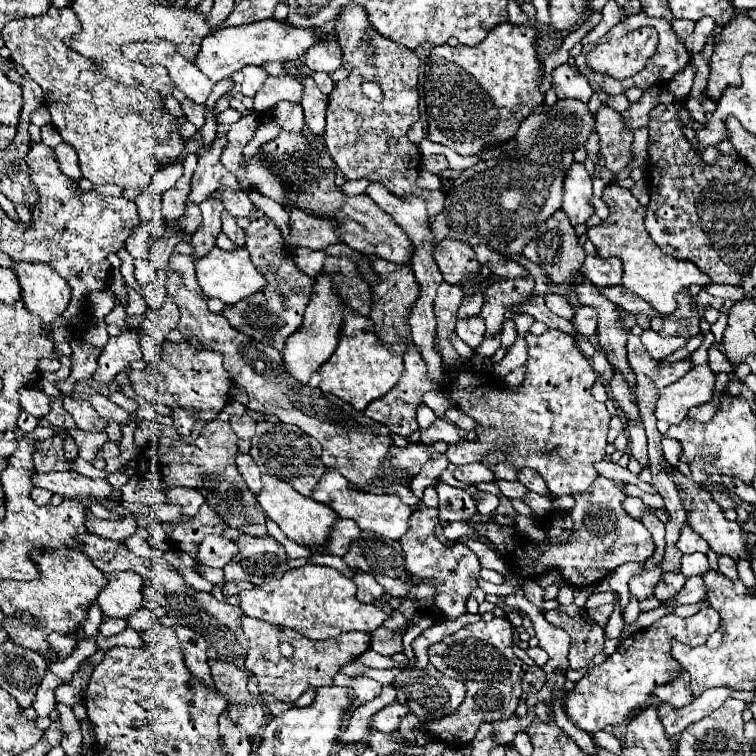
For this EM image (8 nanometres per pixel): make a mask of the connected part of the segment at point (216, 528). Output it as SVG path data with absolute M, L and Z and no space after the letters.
M203 503L199 513L191 519L181 521L179 525L175 525L173 537L171 537L171 547L189 553L193 559L197 559L197 549L199 543L203 541L203 537L207 533L223 533L229 525L223 521L223 517L213 511L213 507L209 503Z

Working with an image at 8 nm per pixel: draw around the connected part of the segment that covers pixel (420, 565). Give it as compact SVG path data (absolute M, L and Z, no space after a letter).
M419 507L413 511L409 521L409 531L401 537L401 547L405 553L405 569L411 577L421 579L421 583L435 587L435 595L431 601L431 609L439 619L455 621L457 617L467 613L467 599L471 597L471 589L477 587L481 565L475 561L475 553L467 545L445 547L437 535L435 527L439 525L439 511L431 507Z

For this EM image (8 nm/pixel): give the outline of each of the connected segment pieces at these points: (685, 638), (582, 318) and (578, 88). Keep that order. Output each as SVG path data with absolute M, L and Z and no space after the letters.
M709 607L685 619L677 615L665 615L651 627L633 633L617 647L617 651L611 657L607 657L601 665L595 665L591 675L575 683L575 691L569 693L565 703L567 715L579 729L591 735L605 729L607 725L627 723L631 715L635 717L649 705L655 687L671 683L681 677L683 667L673 659L671 643L679 641L687 643L689 647L705 645L707 637L719 627L719 623L721 623L719 613Z
M587 305L579 307L575 317L573 317L573 325L581 333L581 337L593 339L593 335L597 333L597 311L593 307L587 307Z
M563 63L553 71L553 85L559 99L577 97L587 103L589 97L593 95L589 79L581 75L575 65L569 65L569 63Z

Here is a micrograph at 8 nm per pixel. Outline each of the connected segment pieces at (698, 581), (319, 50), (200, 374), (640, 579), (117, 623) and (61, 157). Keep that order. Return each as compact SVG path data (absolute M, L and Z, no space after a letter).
M701 575L689 577L687 583L685 583L685 587L675 595L671 607L683 605L683 603L685 603L685 605L687 605L687 603L697 603L697 601L701 601L705 595L707 595L707 585L705 585L703 577L701 577Z
M325 43L325 47L313 47L313 51L305 53L305 65L311 71L331 73L343 67L343 51L339 43Z
M189 342L165 343L163 355L157 363L147 365L143 371L129 373L133 391L149 403L161 403L173 409L173 423L181 437L189 435L197 419L211 421L229 401L233 381L223 367L223 356L210 350L196 350Z
M655 567L655 569L647 569L643 571L641 575L635 575L631 581L629 581L629 589L631 593L639 599L639 601L645 601L653 595L655 591L655 585L657 581L661 579L661 567Z
M103 615L103 623L101 623L101 627L99 627L99 633L101 633L103 637L117 635L117 633L121 633L123 629L127 629L127 619L117 619L117 617Z
M61 143L61 145L55 147L55 155L57 155L59 169L61 169L67 177L71 177L71 179L75 179L75 181L79 181L79 179L83 177L81 169L79 169L77 153L75 153L73 147L69 147L67 143Z

